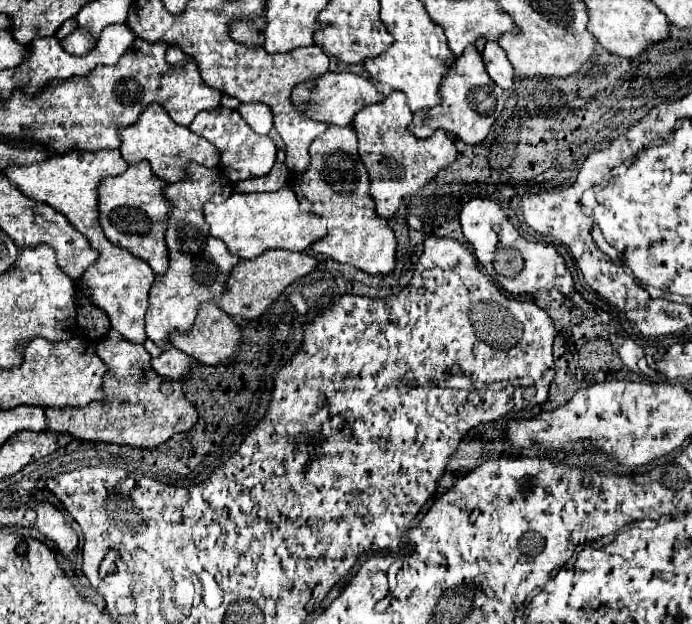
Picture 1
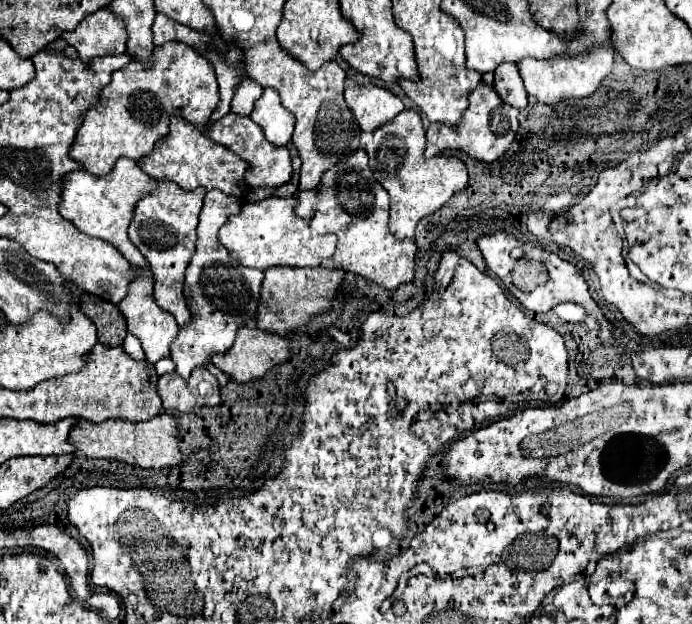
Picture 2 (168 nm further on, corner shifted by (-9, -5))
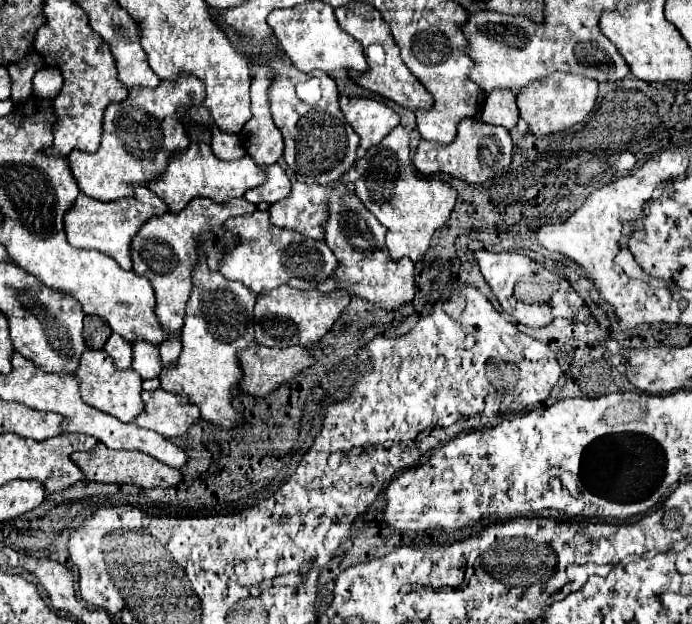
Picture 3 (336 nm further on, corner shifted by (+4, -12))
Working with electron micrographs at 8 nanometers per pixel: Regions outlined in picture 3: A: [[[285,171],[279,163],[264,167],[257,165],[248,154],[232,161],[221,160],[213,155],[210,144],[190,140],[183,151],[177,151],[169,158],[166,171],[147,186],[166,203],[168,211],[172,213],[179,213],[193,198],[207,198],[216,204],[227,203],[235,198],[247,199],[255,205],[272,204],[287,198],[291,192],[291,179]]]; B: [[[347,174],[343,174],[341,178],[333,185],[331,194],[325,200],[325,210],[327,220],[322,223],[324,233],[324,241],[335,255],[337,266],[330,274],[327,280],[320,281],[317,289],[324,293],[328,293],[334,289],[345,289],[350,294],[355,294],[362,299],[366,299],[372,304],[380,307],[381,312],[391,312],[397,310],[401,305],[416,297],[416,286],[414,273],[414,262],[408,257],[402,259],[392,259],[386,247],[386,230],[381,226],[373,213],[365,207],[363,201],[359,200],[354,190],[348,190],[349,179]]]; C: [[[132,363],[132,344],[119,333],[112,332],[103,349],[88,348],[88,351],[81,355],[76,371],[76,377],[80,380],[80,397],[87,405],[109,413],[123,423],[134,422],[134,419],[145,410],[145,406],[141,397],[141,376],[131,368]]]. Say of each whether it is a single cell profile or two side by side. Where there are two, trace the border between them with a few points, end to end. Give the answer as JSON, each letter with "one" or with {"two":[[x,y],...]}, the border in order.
{"A":{"two":[[263,167],[264,181],[249,188],[243,194],[244,197]]},"B":"one","C":{"two":[[102,349],[119,368],[130,368]]}}

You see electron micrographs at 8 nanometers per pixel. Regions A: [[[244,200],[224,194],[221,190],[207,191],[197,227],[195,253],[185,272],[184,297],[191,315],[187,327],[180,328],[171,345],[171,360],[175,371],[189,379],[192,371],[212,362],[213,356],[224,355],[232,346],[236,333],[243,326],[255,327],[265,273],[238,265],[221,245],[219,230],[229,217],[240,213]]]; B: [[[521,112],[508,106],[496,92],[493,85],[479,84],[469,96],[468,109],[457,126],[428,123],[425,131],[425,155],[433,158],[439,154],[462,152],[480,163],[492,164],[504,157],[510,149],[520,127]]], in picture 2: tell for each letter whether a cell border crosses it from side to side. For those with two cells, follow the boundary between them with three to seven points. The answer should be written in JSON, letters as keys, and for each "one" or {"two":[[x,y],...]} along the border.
{"A":"one","B":"one"}

